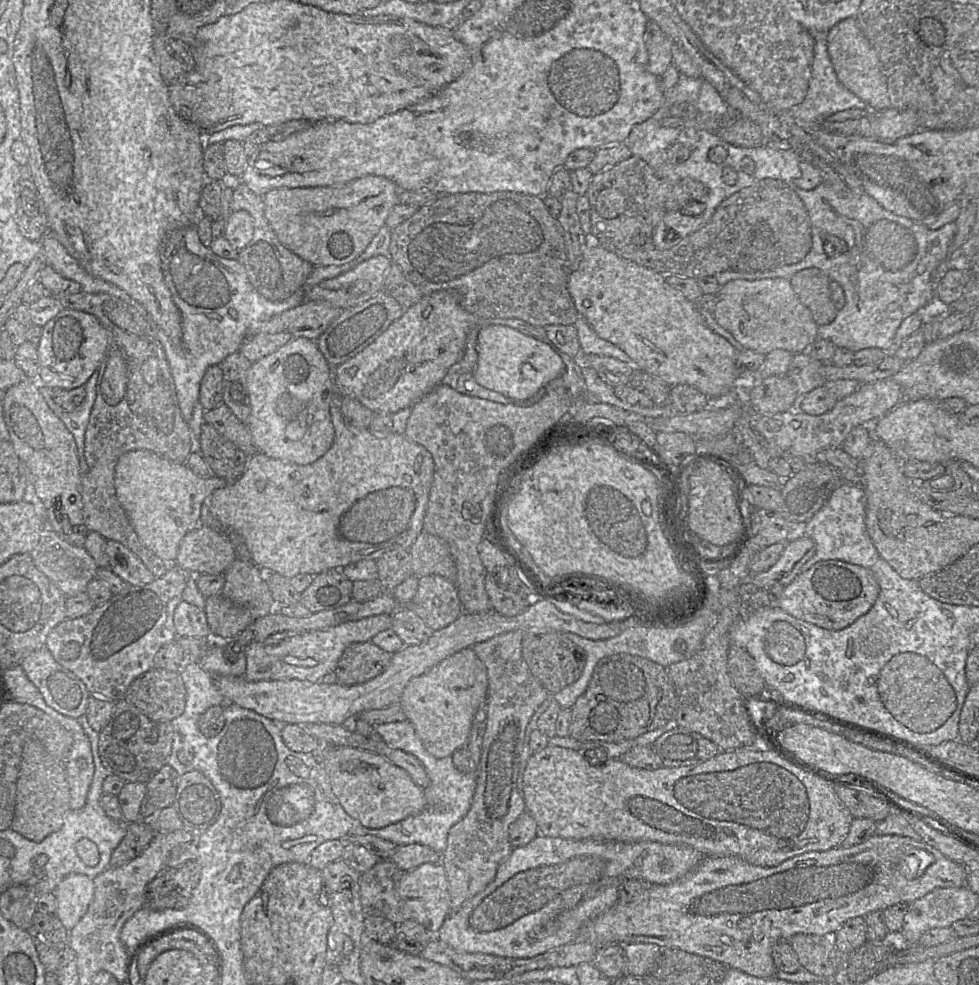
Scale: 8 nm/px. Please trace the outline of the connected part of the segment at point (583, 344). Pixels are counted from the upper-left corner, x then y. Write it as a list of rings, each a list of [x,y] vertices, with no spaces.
[[[582,317],[574,322],[580,343],[581,355],[598,355],[612,357],[629,365],[633,372],[637,368],[635,362],[620,348],[612,343],[601,339]]]

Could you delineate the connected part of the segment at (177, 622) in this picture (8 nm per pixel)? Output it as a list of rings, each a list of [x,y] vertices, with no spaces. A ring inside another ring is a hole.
[[[181,601],[174,610],[173,623],[177,637],[212,638],[205,611]]]

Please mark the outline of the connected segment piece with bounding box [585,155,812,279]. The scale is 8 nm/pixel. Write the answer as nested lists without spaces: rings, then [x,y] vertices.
[[[631,155],[629,158],[619,162],[618,164],[603,170],[599,173],[596,173],[592,176],[588,189],[586,191],[586,196],[589,200],[590,205],[590,220],[591,220],[591,230],[590,230],[590,239],[592,242],[599,244],[600,246],[604,247],[605,249],[617,254],[618,256],[625,258],[627,260],[633,261],[639,265],[644,267],[650,268],[655,272],[661,273],[663,275],[679,275],[682,277],[687,278],[703,278],[703,277],[714,277],[717,273],[723,272],[723,270],[734,269],[735,265],[737,264],[739,257],[742,256],[745,248],[750,244],[754,237],[754,232],[759,229],[763,228],[763,226],[768,226],[776,239],[776,242],[779,244],[779,250],[781,250],[783,255],[783,264],[791,265],[800,262],[802,259],[806,257],[812,247],[812,234],[811,234],[811,225],[809,220],[809,215],[807,209],[797,195],[797,193],[786,183],[778,179],[772,178],[765,178],[759,180],[758,182],[754,183],[753,185],[746,187],[736,194],[730,196],[726,200],[724,200],[715,210],[711,219],[706,223],[702,228],[694,232],[693,234],[687,236],[684,239],[680,239],[680,242],[669,250],[658,250],[656,249],[654,243],[654,233],[656,231],[657,226],[662,221],[664,215],[669,211],[680,211],[684,206],[690,201],[701,201],[705,202],[707,200],[708,190],[704,184],[701,182],[691,179],[691,178],[682,178],[678,180],[670,180],[667,178],[663,178],[658,176],[657,170],[651,167],[648,163],[646,163],[643,159],[638,156]]]

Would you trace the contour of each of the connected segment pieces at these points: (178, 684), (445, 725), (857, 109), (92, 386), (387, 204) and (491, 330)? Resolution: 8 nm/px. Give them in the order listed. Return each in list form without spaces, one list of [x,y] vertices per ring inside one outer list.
[[[152,667],[131,682],[123,698],[152,720],[171,721],[185,709],[186,689],[179,671]]]
[[[467,647],[445,658],[424,674],[411,678],[399,704],[407,719],[413,723],[426,750],[437,758],[443,758],[467,745],[473,718],[485,703],[487,689],[486,667],[472,647]]]
[[[811,33],[815,41],[815,47],[809,88],[803,102],[791,108],[787,114],[794,119],[797,126],[808,131],[819,128],[820,124],[828,117],[830,117],[831,121],[847,121],[866,115],[867,111],[871,111],[869,106],[846,89],[837,79],[827,52],[827,33]]]
[[[100,368],[95,370],[85,384],[86,397],[83,404],[73,412],[66,412],[55,403],[48,386],[38,382],[38,389],[43,399],[55,415],[65,424],[75,439],[79,458],[79,471],[84,475],[88,471],[85,458],[85,433],[89,424],[91,411],[97,396],[97,381]]]
[[[375,175],[362,177],[341,187],[278,187],[270,190],[263,196],[264,214],[281,244],[301,259],[309,262],[314,267],[342,265],[357,258],[367,248],[374,236],[379,232],[380,228],[384,226],[391,209],[396,204],[400,203],[399,192],[400,190],[393,181],[385,177]]]
[[[482,326],[477,334],[476,351],[477,364],[471,372],[474,380],[487,389],[516,400],[531,398],[564,369],[563,360],[548,344],[507,326]]]

